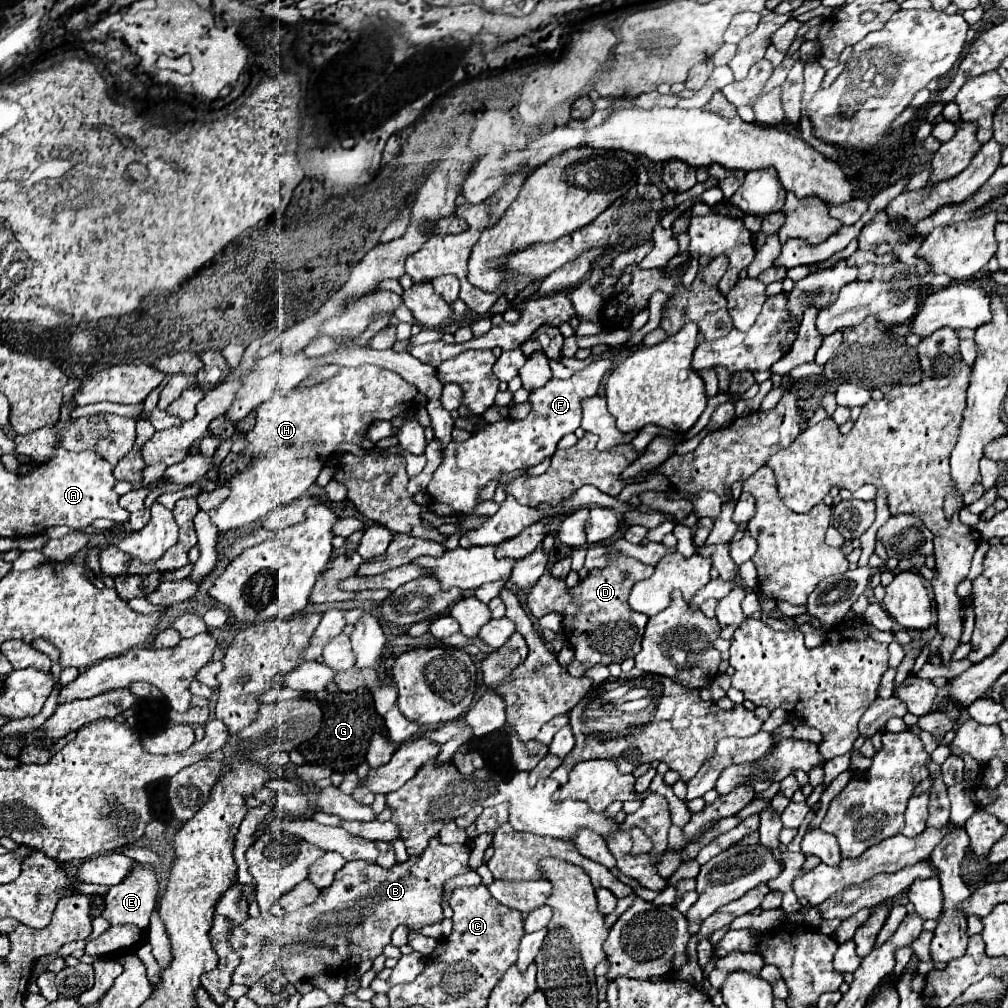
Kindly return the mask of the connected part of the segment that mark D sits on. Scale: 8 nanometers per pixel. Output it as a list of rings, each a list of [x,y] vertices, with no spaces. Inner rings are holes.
[[[611,551],[609,567],[591,569],[587,577],[581,579],[575,587],[567,587],[563,579],[555,579],[549,569],[541,575],[537,585],[533,585],[527,595],[527,607],[531,615],[537,619],[547,615],[549,603],[553,603],[553,611],[563,615],[563,635],[567,637],[569,647],[575,651],[575,657],[567,667],[573,677],[581,677],[595,663],[621,663],[629,657],[633,659],[641,651],[641,639],[649,617],[645,613],[633,611],[627,599],[633,585],[647,579],[651,573],[651,565]]]

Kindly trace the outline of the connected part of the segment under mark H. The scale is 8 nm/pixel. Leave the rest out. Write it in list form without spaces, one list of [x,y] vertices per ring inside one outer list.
[[[361,365],[355,369],[339,369],[335,377],[319,385],[295,387],[287,395],[273,395],[269,401],[257,405],[257,409],[253,409],[255,425],[245,435],[247,447],[243,451],[243,455],[251,457],[251,465],[231,479],[227,499],[221,503],[221,507],[209,511],[211,523],[217,525],[219,531],[237,529],[255,523],[279,505],[287,505],[303,497],[323,469],[319,465],[329,459],[341,443],[357,445],[357,435],[365,435],[373,421],[391,421],[393,417],[409,413],[415,409],[415,395],[417,387],[409,385],[397,373],[377,365]]]

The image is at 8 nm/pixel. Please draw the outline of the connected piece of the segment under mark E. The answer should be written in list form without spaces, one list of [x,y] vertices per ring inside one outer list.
[[[135,863],[129,877],[119,885],[109,887],[105,895],[105,911],[103,917],[111,921],[111,925],[137,925],[145,929],[149,925],[149,917],[157,905],[157,875],[155,865]]]

